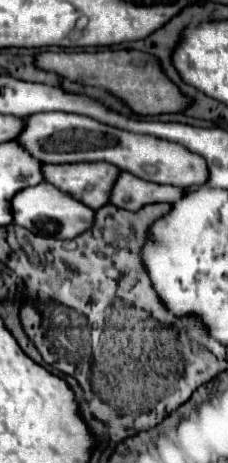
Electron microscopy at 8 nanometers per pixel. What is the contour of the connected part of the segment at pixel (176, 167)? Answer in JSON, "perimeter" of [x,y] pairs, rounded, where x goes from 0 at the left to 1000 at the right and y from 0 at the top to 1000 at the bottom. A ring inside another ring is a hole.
{"perimeter":[[[184,242],[105,255],[114,276],[70,298],[70,307],[114,320],[114,328],[184,354],[325,354],[325,350],[474,350],[570,376],[746,402],[851,402],[904,393],[904,350],[868,333],[825,328],[807,315],[702,302],[675,294],[579,289],[386,251],[298,246],[298,242]]]}

